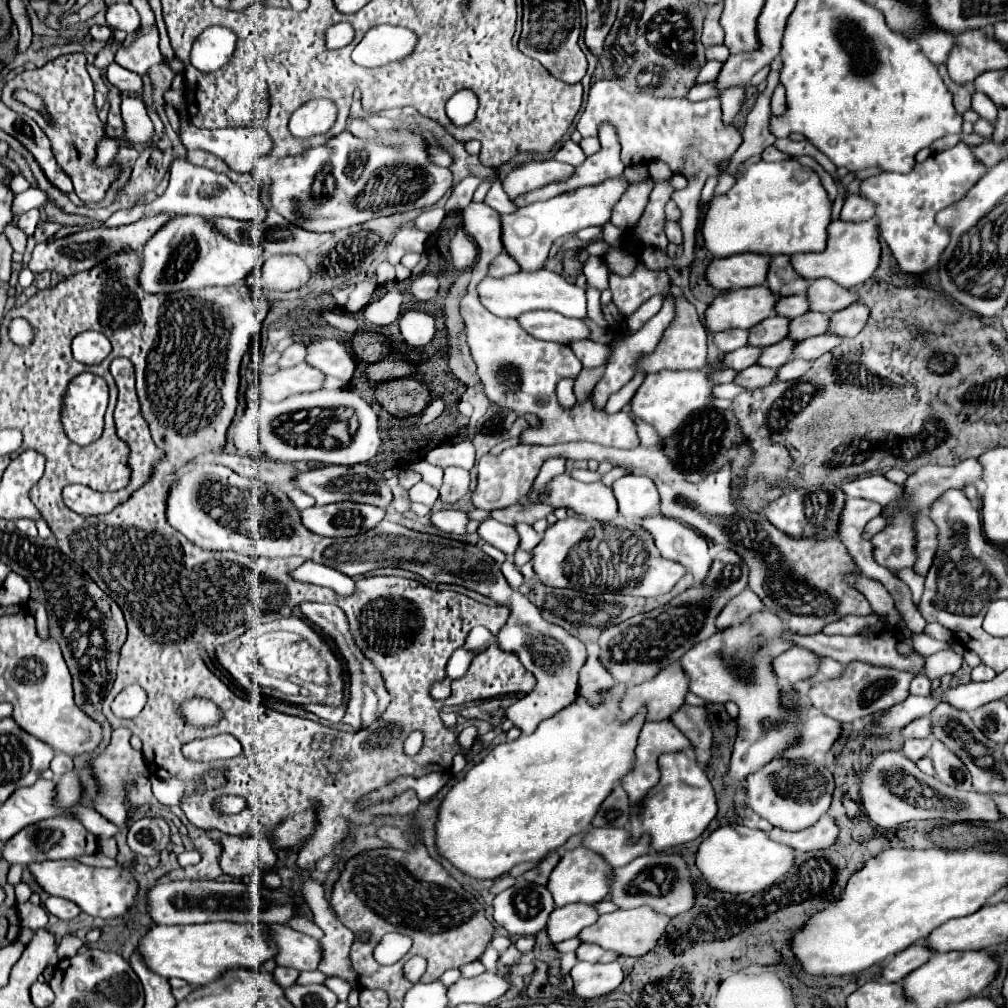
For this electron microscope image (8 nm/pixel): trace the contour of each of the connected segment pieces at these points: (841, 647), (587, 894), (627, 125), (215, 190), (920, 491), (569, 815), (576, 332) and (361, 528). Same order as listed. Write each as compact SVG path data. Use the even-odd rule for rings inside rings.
M785 630L781 634L781 640L789 640L795 646L807 648L807 650L815 652L817 656L829 656L829 658L841 662L841 664L849 664L853 660L861 660L861 662L875 664L875 666L889 666L889 668L909 670L913 674L923 674L923 656L921 654L911 654L907 658L907 656L897 654L897 650L895 650L897 638L891 632L883 632L881 636L869 640L869 638L863 638L863 636L827 636L827 634L821 634L821 632L819 634L809 634L809 636L797 636L797 634L791 634L789 630Z
M579 846L561 856L559 864L553 868L553 872L549 876L547 888L555 900L555 906L595 904L609 894L609 872L611 872L611 868L601 860L599 854Z
M597 80L591 84L589 100L585 112L577 122L577 130L581 136L597 136L597 126L601 122L611 122L617 128L621 140L621 162L625 166L661 160L665 162L671 172L679 172L687 178L687 186L683 190L673 192L673 200L681 210L681 230L683 230L683 256L677 260L670 260L664 252L654 248L644 248L639 252L639 258L651 270L663 270L669 267L681 269L689 266L693 260L693 246L695 246L695 228L699 218L699 196L705 180L709 176L719 176L717 164L725 158L731 158L733 152L741 146L741 132L733 124L725 124L721 116L721 102L719 98L709 98L701 102L689 102L685 98L651 98L645 94L629 94L619 88L613 80Z
M175 160L171 166L171 176L169 176L169 188L163 196L151 202L151 206L141 204L129 210L117 210L105 226L121 226L135 222L137 218L145 214L159 214L159 212L169 212L169 214L199 214L199 216L225 216L225 218L235 218L235 220L251 220L261 224L267 216L265 206L257 196L243 194L237 184L233 184L225 174L217 174L213 170L193 166L187 160Z
M963 460L957 466L925 466L911 474L905 482L905 488L911 492L911 506L925 510L941 494L951 488L963 490L965 486L981 484L981 464L979 460Z
M605 694L605 702L591 708L583 698L563 708L557 716L539 724L529 736L495 746L485 760L475 764L443 798L435 822L437 854L469 878L495 880L521 862L539 862L563 846L571 836L585 832L605 796L633 766L633 750L645 722L641 710L629 722L619 722L617 704L621 696Z
M537 310L525 312L517 318L521 328L535 336L537 340L553 340L553 342L571 342L589 336L589 328L581 320L573 320L561 316L559 312Z
M329 504L301 510L301 522L309 532L319 536L357 536L375 528L385 516L385 510L371 504Z

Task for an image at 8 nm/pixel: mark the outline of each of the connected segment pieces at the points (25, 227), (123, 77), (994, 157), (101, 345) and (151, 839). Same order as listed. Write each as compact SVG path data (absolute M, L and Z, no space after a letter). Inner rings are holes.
M38 208L22 214L18 220L18 227L27 235L34 234L38 221L40 220L40 211Z
M116 62L111 63L106 69L108 82L119 88L121 92L141 92L143 90L143 80L139 74L133 76L133 72L121 67Z
M991 140L981 142L981 144L973 146L973 148L971 148L971 152L973 152L973 156L975 156L977 160L981 160L981 162L983 162L987 168L995 166L995 164L997 164L997 162L1003 158L1003 154L1001 154L999 146L995 146Z
M83 332L73 340L73 356L83 364L99 364L109 350L111 344L101 332Z
M137 818L127 834L127 844L139 856L153 856L169 842L169 828L161 818Z

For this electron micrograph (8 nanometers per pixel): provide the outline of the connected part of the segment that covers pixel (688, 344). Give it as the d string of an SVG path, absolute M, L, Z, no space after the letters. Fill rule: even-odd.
M675 296L675 316L673 316L671 324L667 326L667 330L663 332L657 348L653 350L653 364L643 354L635 362L635 372L653 374L659 370L697 370L697 368L703 368L705 356L707 356L707 332L693 308L693 304L687 302L687 298L683 298L683 296Z

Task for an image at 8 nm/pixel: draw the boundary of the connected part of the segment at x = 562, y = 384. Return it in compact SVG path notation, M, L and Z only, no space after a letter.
M563 378L557 384L557 400L565 410L571 410L575 406L575 394L573 394L573 378Z

